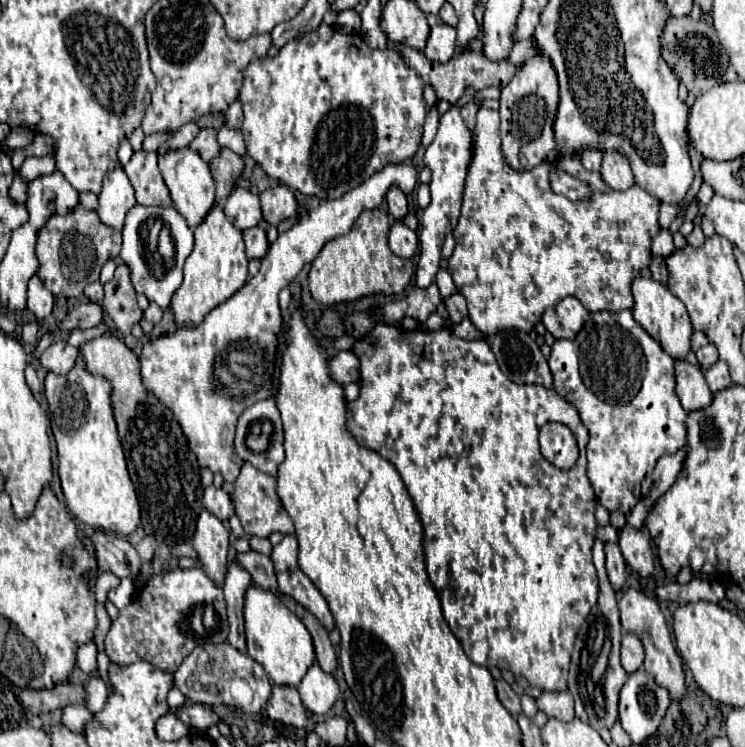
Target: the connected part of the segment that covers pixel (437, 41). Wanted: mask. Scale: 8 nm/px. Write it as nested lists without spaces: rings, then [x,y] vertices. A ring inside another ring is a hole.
[[[446,23],[432,27],[430,37],[428,37],[428,43],[426,43],[426,49],[424,49],[424,55],[430,61],[448,63],[450,57],[454,55],[454,49],[456,49],[454,27],[450,27]]]

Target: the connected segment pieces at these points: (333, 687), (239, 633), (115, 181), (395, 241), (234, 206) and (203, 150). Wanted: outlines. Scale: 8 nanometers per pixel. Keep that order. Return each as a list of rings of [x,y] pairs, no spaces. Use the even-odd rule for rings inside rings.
[[[316,663],[308,669],[302,683],[298,685],[298,693],[302,703],[310,709],[312,715],[324,715],[336,703],[340,695],[340,687],[334,675],[324,673]]]
[[[230,561],[226,579],[224,579],[224,595],[228,605],[228,623],[230,623],[230,635],[228,643],[232,647],[238,647],[240,651],[246,651],[246,639],[244,639],[244,593],[248,587],[252,587],[250,573],[236,561]]]
[[[120,165],[104,175],[98,201],[100,201],[98,215],[102,223],[114,229],[122,229],[126,211],[136,205],[136,199],[134,199],[134,187]]]
[[[396,221],[388,229],[388,247],[394,255],[410,259],[418,249],[418,235],[410,227],[406,227],[402,221]]]
[[[236,189],[228,197],[228,201],[224,205],[224,213],[242,231],[256,227],[262,219],[260,199],[258,199],[256,193],[248,191],[248,189]]]
[[[202,129],[194,139],[194,143],[190,143],[202,155],[204,161],[212,161],[214,157],[220,155],[220,145],[216,141],[216,135],[218,135],[216,129]]]

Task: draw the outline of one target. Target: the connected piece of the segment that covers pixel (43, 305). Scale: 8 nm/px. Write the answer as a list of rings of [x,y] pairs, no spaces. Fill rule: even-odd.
[[[38,275],[28,281],[28,305],[26,305],[38,319],[46,319],[54,307],[54,295],[44,287]]]

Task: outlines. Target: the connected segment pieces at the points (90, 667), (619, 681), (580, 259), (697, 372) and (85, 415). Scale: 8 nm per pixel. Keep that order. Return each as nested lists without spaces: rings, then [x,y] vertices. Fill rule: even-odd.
[[[78,649],[78,653],[76,653],[76,657],[78,657],[78,667],[80,667],[84,673],[96,675],[96,673],[98,673],[98,669],[96,669],[96,655],[98,655],[96,649]]]
[[[594,543],[594,565],[598,569],[600,577],[600,595],[598,603],[592,607],[586,623],[580,627],[576,645],[572,651],[570,661],[570,675],[568,675],[568,691],[574,697],[576,703],[576,717],[588,725],[592,725],[596,731],[602,727],[612,729],[612,725],[618,721],[618,693],[628,679],[626,671],[620,665],[620,617],[616,607],[614,589],[610,587],[606,569],[604,569],[604,543]]]
[[[482,107],[478,111],[472,159],[468,165],[462,213],[454,227],[454,253],[448,261],[448,271],[456,283],[456,289],[468,301],[468,317],[474,321],[484,337],[506,329],[530,331],[542,317],[542,313],[554,307],[564,297],[576,297],[588,311],[612,311],[634,307],[630,285],[636,277],[650,277],[650,243],[658,235],[658,205],[660,201],[648,195],[638,185],[626,191],[610,189],[600,173],[586,171],[580,163],[580,155],[568,153],[558,161],[558,169],[570,173],[592,185],[594,193],[588,201],[570,201],[564,195],[556,195],[548,189],[550,161],[544,159],[530,171],[514,171],[502,155],[498,111]]]
[[[686,361],[674,363],[676,373],[676,397],[680,403],[684,401],[684,411],[696,411],[710,405],[712,391],[706,387],[706,379],[702,375],[700,367],[694,367]]]
[[[74,365],[66,375],[48,373],[44,385],[46,385],[48,407],[50,407],[52,433],[58,445],[58,473],[60,473],[62,491],[66,497],[66,507],[84,525],[90,525],[102,531],[112,531],[116,535],[132,535],[140,523],[140,505],[138,505],[136,489],[128,475],[124,449],[118,437],[114,413],[112,413],[110,381],[100,375],[88,373],[80,365]]]

